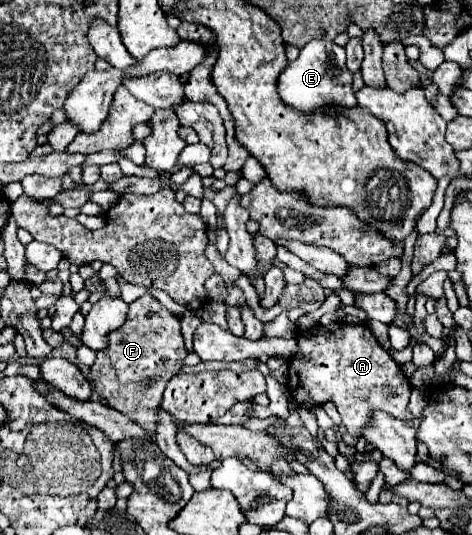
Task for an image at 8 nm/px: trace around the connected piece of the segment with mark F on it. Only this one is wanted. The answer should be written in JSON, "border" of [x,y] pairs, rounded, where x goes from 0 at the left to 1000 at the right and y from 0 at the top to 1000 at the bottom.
{"border":[[[305,550],[271,579],[267,606],[237,621],[225,658],[203,662],[195,684],[195,718],[212,744],[242,766],[288,785],[305,804],[331,800],[331,755],[343,751],[352,714],[390,684],[394,654],[381,624],[381,602],[331,557]]]}

